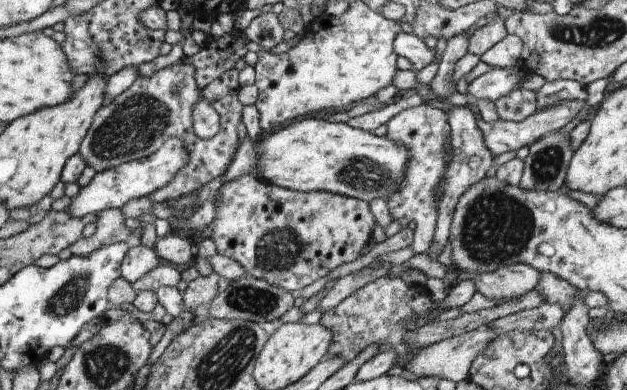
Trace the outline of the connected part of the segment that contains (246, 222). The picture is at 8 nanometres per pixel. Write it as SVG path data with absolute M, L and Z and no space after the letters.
M244 174L239 178L231 179L223 183L218 189L218 195L219 200L213 202L215 212L213 230L211 230L210 236L215 243L218 254L229 257L230 259L235 259L235 262L238 262L251 277L266 280L269 284L281 287L290 293L295 292L295 290L301 290L301 288L305 288L305 286L309 286L309 284L313 284L315 280L327 276L331 270L337 268L337 266L341 266L341 264L345 264L345 262L353 262L353 260L359 256L359 251L362 247L365 244L367 245L369 240L371 240L371 232L375 218L373 217L373 213L371 213L368 202L356 199L355 197L333 194L327 191L292 191L264 183L261 179L255 178L252 174Z

